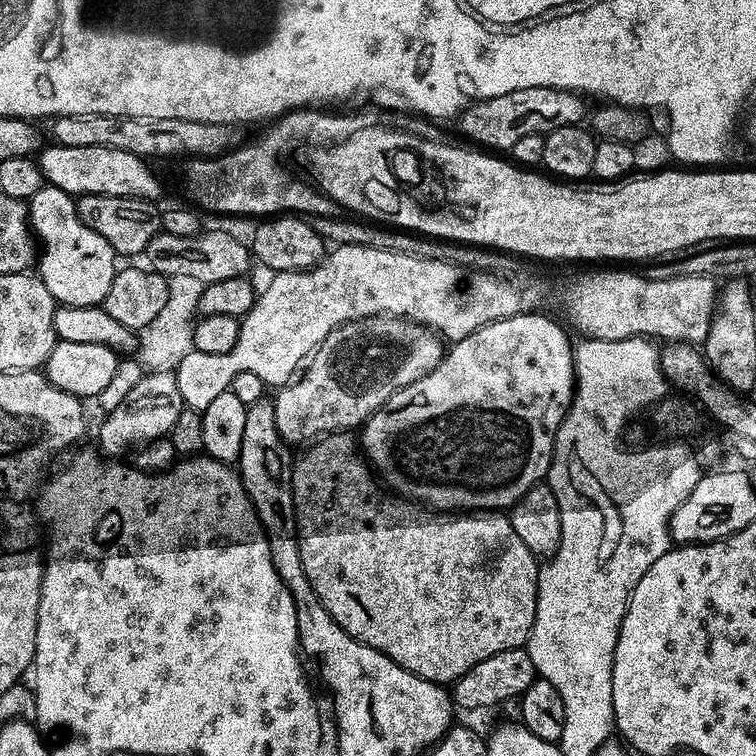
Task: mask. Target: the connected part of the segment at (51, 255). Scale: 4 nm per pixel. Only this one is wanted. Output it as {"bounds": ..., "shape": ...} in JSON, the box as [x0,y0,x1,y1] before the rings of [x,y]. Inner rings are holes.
{"bounds":[27,190,118,308],"shape":[[[41,190],[27,201],[27,205],[28,223],[42,245],[38,256],[38,275],[57,305],[87,308],[103,305],[106,290],[110,290],[110,282],[114,282],[118,271],[118,257],[110,242],[106,242],[102,234],[94,234],[94,230],[78,218],[76,200],[70,194]]]}

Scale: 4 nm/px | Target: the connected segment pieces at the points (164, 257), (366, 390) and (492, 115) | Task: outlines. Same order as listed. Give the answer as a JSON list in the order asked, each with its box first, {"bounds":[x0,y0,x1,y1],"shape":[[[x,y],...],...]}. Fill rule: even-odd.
[{"bounds":[142,230,250,285],"shape":[[[201,230],[196,236],[178,238],[178,234],[161,231],[144,247],[142,253],[147,267],[159,276],[175,278],[189,276],[192,280],[200,280],[201,285],[222,282],[226,278],[244,276],[247,273],[248,260],[250,264],[250,248],[236,236],[228,232],[208,232]]]},{"bounds":[274,314,445,446],"shape":[[[381,314],[365,320],[349,320],[317,346],[298,378],[277,391],[280,393],[274,396],[274,422],[278,422],[278,434],[289,446],[308,446],[333,432],[359,429],[395,392],[437,368],[444,355],[445,345],[431,331],[402,316]]]},{"bounds":[458,86,590,150],"shape":[[[534,86],[526,90],[514,90],[510,94],[495,96],[489,100],[469,103],[458,117],[460,128],[469,136],[471,143],[488,150],[511,150],[518,138],[526,134],[547,136],[549,132],[566,126],[580,126],[585,123],[590,108],[584,105],[585,97],[579,92],[567,92],[546,86]]]}]

